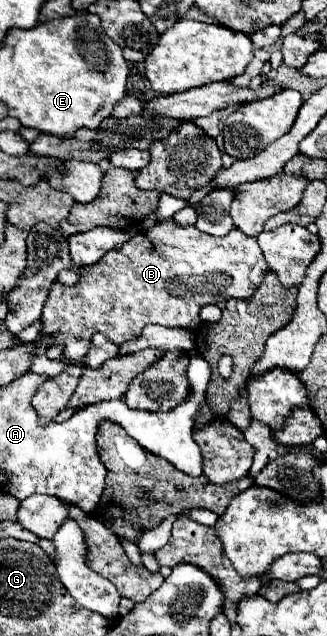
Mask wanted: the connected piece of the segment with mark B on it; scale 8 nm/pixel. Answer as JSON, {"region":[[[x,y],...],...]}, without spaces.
{"region":[[[162,220],[154,228],[136,234],[120,250],[108,252],[94,266],[80,266],[80,280],[76,284],[64,286],[62,282],[54,282],[40,318],[40,336],[50,336],[48,346],[64,346],[64,358],[82,362],[96,332],[106,334],[120,346],[128,340],[136,340],[148,324],[196,330],[201,324],[199,312],[202,306],[218,304],[218,300],[250,298],[260,288],[266,272],[268,264],[264,264],[256,238],[242,234],[237,228],[232,229],[228,236],[214,238],[202,234],[194,226],[178,226],[174,220]]]}

